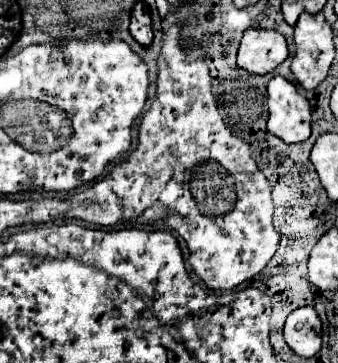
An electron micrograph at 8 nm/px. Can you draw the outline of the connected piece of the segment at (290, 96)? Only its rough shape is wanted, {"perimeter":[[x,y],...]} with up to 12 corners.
{"perimeter":[[268,83],[268,131],[286,143],[312,133],[312,107],[296,85]]}

